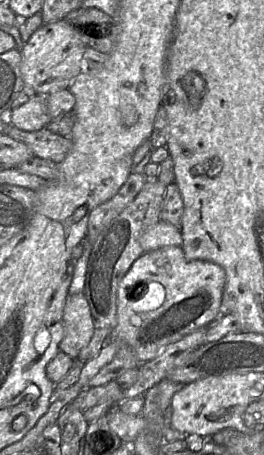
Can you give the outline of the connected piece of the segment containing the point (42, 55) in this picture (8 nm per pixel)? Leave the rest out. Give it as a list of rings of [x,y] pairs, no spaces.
[[[66,19],[42,24],[21,50],[20,71],[24,87],[30,87],[36,94],[43,96],[68,88],[83,70],[82,57],[86,47],[78,32]]]

